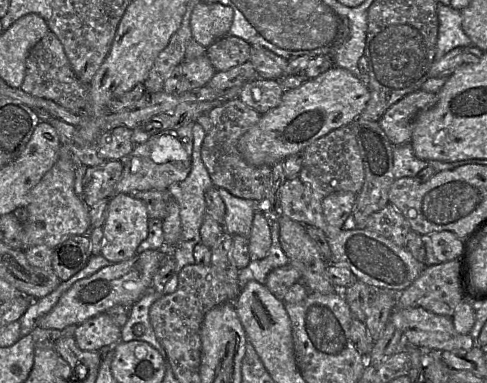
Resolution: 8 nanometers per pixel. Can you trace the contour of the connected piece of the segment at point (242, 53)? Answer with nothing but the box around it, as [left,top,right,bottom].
[206,34,251,71]

